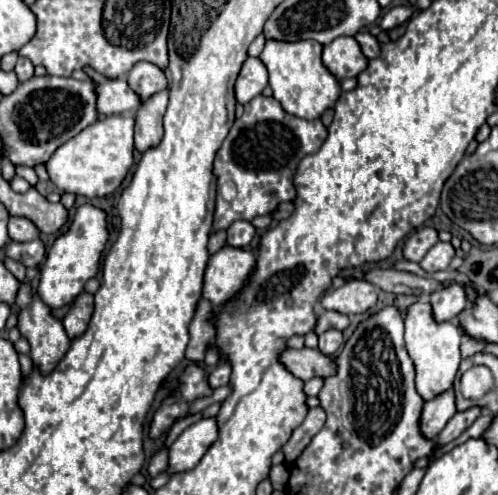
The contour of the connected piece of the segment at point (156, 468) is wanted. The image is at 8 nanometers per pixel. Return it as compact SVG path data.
M164 447L151 459L148 468L149 477L155 478L159 473L165 470L167 463L168 463L168 447Z

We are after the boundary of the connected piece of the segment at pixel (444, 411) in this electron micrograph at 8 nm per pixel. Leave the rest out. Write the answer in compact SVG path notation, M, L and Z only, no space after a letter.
M448 389L434 399L424 403L422 419L420 419L420 429L428 439L434 439L444 425L454 417L456 413L456 403L454 403L454 389Z

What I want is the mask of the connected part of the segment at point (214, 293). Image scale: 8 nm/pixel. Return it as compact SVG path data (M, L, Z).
M224 245L208 259L202 297L212 305L222 305L224 301L228 301L228 297L232 297L232 293L236 293L236 289L240 289L240 285L244 285L254 265L256 255L252 249Z

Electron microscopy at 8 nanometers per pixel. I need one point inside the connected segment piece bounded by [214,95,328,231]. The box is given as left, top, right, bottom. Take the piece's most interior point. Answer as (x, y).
(259, 156)

